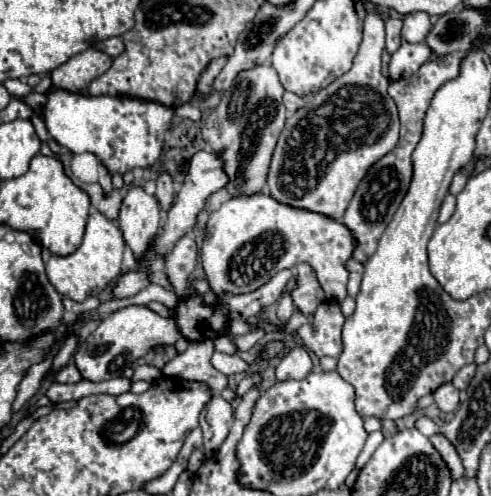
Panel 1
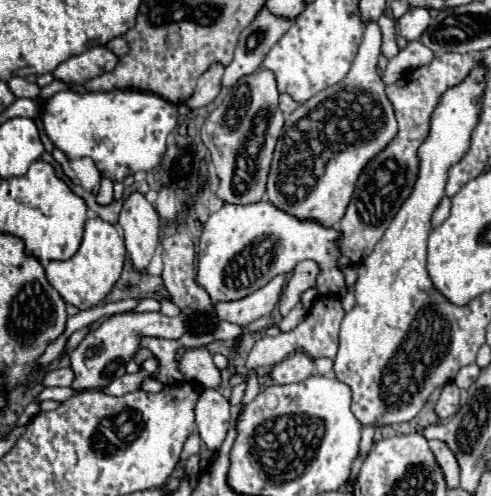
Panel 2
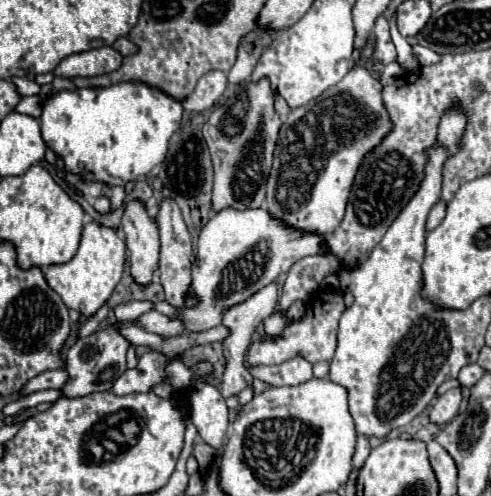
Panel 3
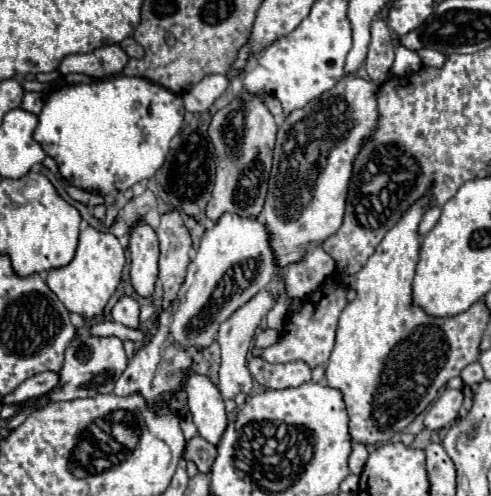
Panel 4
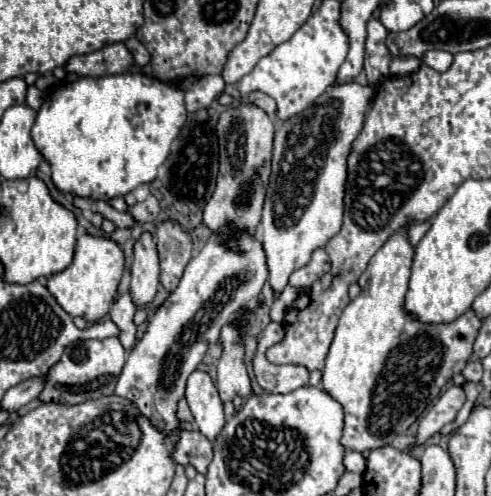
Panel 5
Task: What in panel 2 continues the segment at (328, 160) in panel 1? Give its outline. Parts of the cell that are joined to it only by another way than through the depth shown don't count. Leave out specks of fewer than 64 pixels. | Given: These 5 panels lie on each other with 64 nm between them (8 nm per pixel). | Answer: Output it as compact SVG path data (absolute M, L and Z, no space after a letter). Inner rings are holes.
M368 22L358 54L344 80L324 88L286 118L266 188L266 200L284 208L284 212L292 212L300 220L314 218L320 224L336 226L346 212L364 166L396 138L394 108L378 74L380 46L380 26Z

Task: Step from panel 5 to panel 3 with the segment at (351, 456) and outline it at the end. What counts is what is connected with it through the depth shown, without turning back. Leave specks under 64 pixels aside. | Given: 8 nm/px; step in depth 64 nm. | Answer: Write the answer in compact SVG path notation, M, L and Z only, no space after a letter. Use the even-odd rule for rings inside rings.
M360 434L358 436L358 446L356 446L356 454L354 454L354 468L360 468L362 464L364 464L364 460L368 458L368 454L370 454L370 438L368 436L364 436L364 434Z

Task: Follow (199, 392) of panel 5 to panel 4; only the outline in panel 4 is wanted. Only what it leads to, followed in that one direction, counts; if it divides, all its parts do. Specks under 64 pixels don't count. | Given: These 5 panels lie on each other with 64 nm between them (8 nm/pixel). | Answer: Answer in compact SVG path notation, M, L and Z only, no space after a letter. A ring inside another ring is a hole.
M194 374L186 384L188 408L198 428L198 434L210 444L218 444L226 430L226 410L220 390L202 374Z

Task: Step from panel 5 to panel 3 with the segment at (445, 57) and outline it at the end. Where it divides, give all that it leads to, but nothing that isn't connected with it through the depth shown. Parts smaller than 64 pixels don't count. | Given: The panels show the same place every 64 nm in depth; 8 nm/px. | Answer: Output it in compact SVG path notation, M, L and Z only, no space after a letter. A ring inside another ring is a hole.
M412 40L412 54L414 58L420 62L420 66L428 66L428 64L434 64L436 60L440 60L440 56L436 52L432 52L430 48L424 48L420 46L418 42Z

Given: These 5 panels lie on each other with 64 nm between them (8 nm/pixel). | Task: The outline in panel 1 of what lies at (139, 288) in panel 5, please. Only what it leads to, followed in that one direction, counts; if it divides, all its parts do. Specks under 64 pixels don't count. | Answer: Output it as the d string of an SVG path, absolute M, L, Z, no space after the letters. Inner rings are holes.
M132 186L122 200L118 224L124 234L126 244L132 248L134 256L140 258L152 238L158 234L162 210L156 196L146 194L142 186Z

